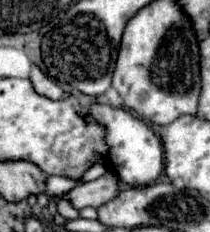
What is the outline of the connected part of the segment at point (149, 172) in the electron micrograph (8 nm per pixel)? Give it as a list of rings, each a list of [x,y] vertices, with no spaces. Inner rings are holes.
[[[94,104],[90,114],[106,126],[106,142],[110,146],[108,154],[108,166],[112,172],[120,178],[122,184],[128,186],[146,186],[152,184],[164,170],[164,150],[158,140],[158,136],[138,118],[134,118],[128,110],[124,108],[112,108],[104,104]]]

